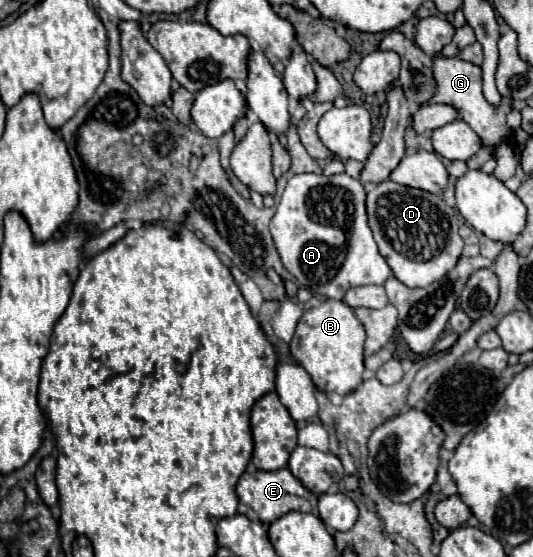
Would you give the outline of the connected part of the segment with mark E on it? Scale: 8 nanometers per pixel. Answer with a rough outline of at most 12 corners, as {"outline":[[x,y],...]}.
{"outline":[[288,469],[244,473],[237,512],[272,523],[318,501]]}

